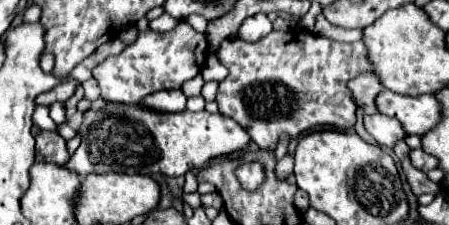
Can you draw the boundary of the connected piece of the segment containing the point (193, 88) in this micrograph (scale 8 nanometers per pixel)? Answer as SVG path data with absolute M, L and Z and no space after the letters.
M203 76L191 78L187 84L183 84L183 92L185 92L185 96L199 96L203 84L205 84L205 82L203 82Z

